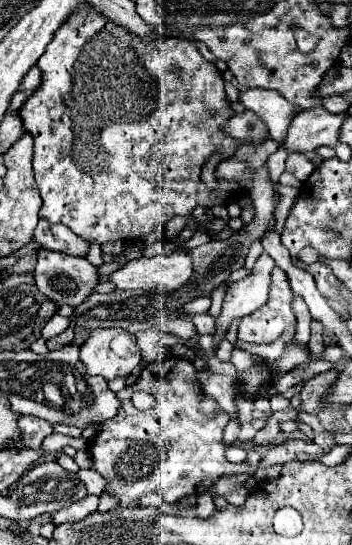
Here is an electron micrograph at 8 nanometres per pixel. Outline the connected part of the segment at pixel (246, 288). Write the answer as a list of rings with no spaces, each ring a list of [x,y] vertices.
[[[263,252],[255,266],[251,268],[251,274],[245,276],[239,282],[233,282],[227,292],[225,292],[225,300],[223,300],[223,312],[217,318],[217,332],[215,332],[215,346],[219,344],[219,340],[225,336],[229,324],[233,318],[243,318],[251,312],[255,312],[257,308],[261,308],[267,298],[269,298],[269,288],[271,288],[271,270],[275,268],[275,260]]]

